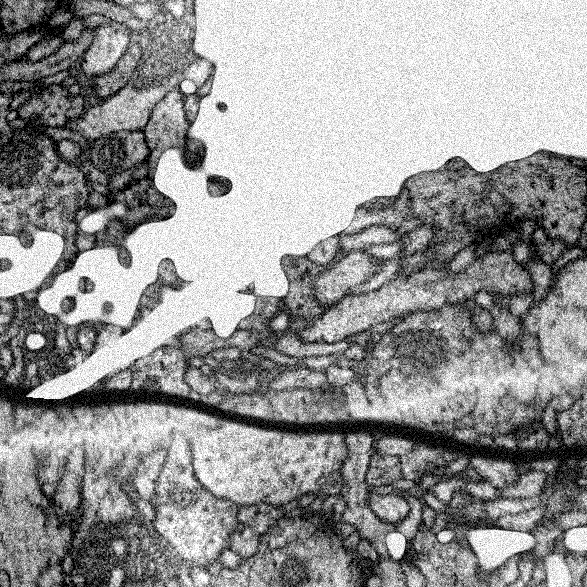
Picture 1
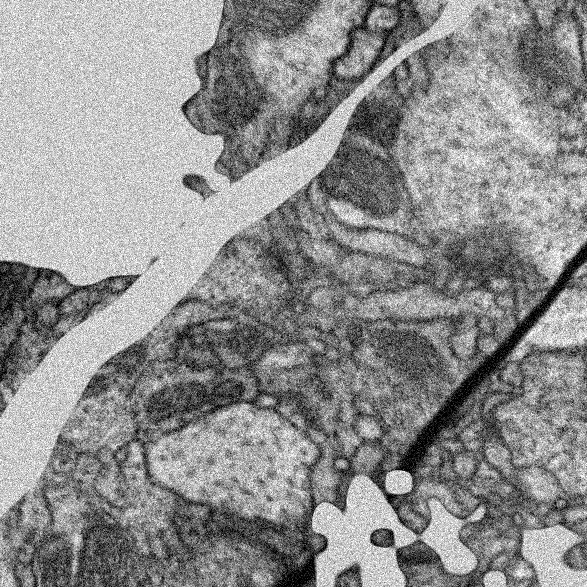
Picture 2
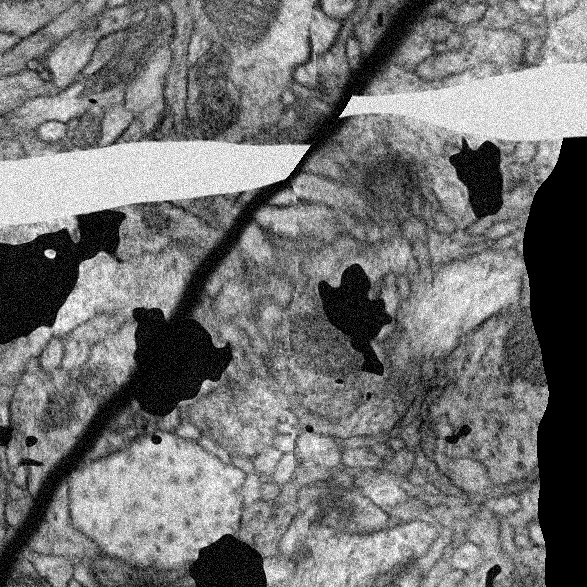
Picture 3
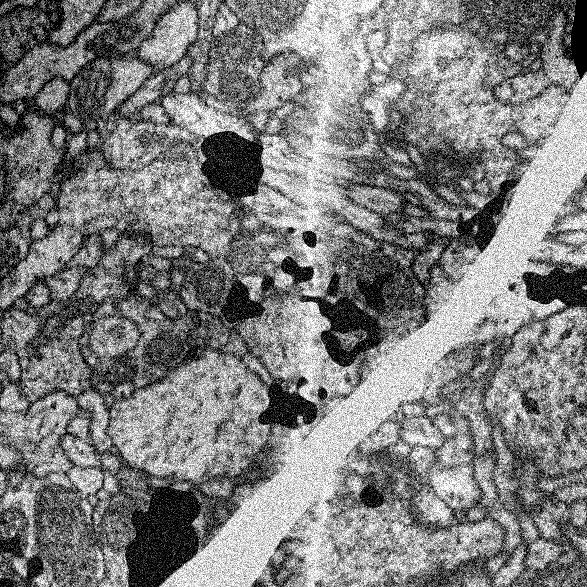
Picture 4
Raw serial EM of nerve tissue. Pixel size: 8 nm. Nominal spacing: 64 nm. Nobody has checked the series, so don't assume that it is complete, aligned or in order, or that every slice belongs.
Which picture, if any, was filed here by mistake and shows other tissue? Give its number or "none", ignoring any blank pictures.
none

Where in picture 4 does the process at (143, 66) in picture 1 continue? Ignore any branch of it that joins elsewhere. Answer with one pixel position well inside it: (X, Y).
(121, 38)

